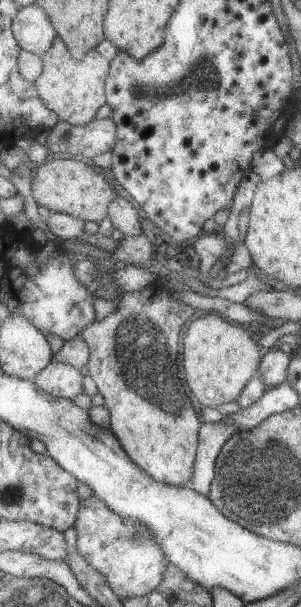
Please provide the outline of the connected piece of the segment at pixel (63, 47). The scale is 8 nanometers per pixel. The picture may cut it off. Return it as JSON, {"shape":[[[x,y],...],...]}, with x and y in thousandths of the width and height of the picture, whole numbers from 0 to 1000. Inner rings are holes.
{"shape":[[[193,59],[179,76],[140,96],[146,115],[120,142],[143,166],[196,188],[203,198],[252,208],[302,203],[329,180],[355,171],[352,133],[365,127],[365,100],[319,81],[302,82],[276,97],[249,97],[203,59]]]}

